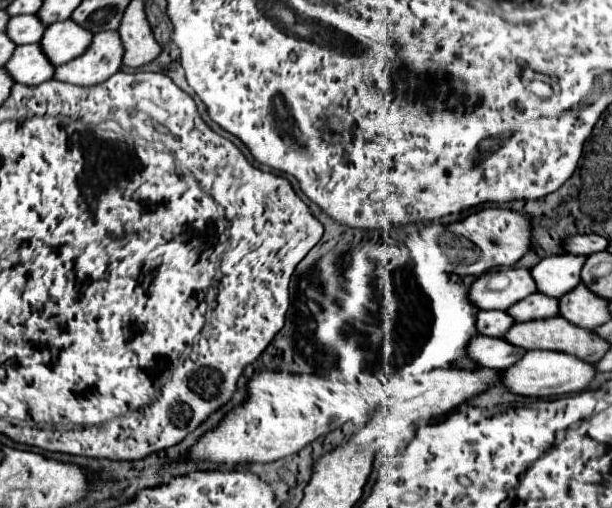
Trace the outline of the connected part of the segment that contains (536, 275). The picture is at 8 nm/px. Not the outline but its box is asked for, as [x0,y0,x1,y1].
[531,254,585,298]

